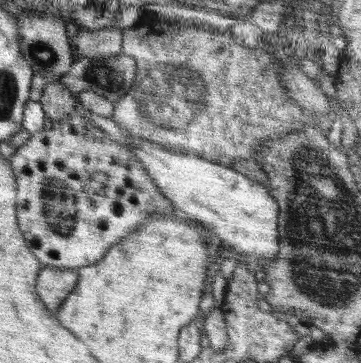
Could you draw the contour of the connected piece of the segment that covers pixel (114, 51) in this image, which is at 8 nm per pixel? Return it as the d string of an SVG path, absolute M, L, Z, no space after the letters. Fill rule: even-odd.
M84 29L80 30L74 44L79 50L79 57L110 58L121 53L122 40L122 29Z

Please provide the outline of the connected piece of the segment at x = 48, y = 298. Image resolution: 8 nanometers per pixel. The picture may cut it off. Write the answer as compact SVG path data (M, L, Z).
M44 266L38 273L36 292L46 304L50 312L56 312L56 308L66 300L66 296L74 290L78 282L76 269L59 269Z

